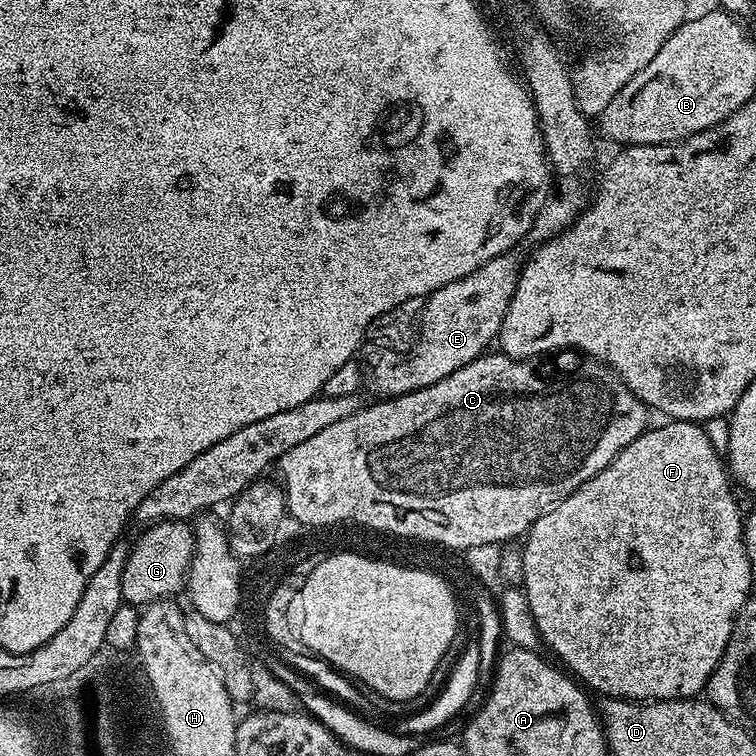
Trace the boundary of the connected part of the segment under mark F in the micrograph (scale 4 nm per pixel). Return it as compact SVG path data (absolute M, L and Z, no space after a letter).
M669 419L661 428L649 427L638 438L634 438L634 442L623 448L601 472L578 486L574 494L559 500L528 529L522 540L522 587L530 602L530 614L534 614L541 641L552 647L551 655L581 685L587 686L593 693L601 692L604 698L633 702L686 700L699 697L707 689L708 679L730 642L736 615L748 600L754 584L750 562L746 558L742 511L736 505L736 496L731 487L733 485L725 461L721 453L710 446L710 438L706 438L703 427L691 420Z

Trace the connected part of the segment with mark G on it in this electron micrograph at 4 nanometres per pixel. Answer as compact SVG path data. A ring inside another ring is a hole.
M160 520L157 524L147 525L141 532L144 533L136 541L134 539L131 541L126 566L122 570L122 601L125 605L143 606L155 600L175 597L177 595L175 592L185 587L188 567L192 564L195 533L191 523L183 520Z

